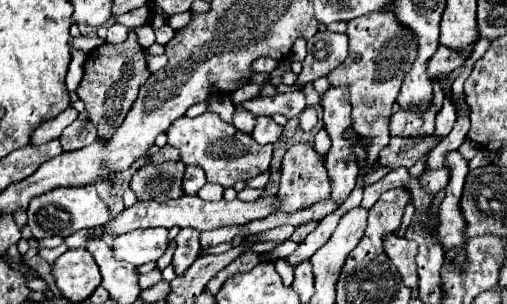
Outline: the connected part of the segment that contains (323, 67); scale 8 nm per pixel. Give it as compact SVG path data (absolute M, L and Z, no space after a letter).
M317 31L307 41L307 57L303 61L303 71L299 73L301 85L311 83L323 75L329 75L347 57L347 35Z

